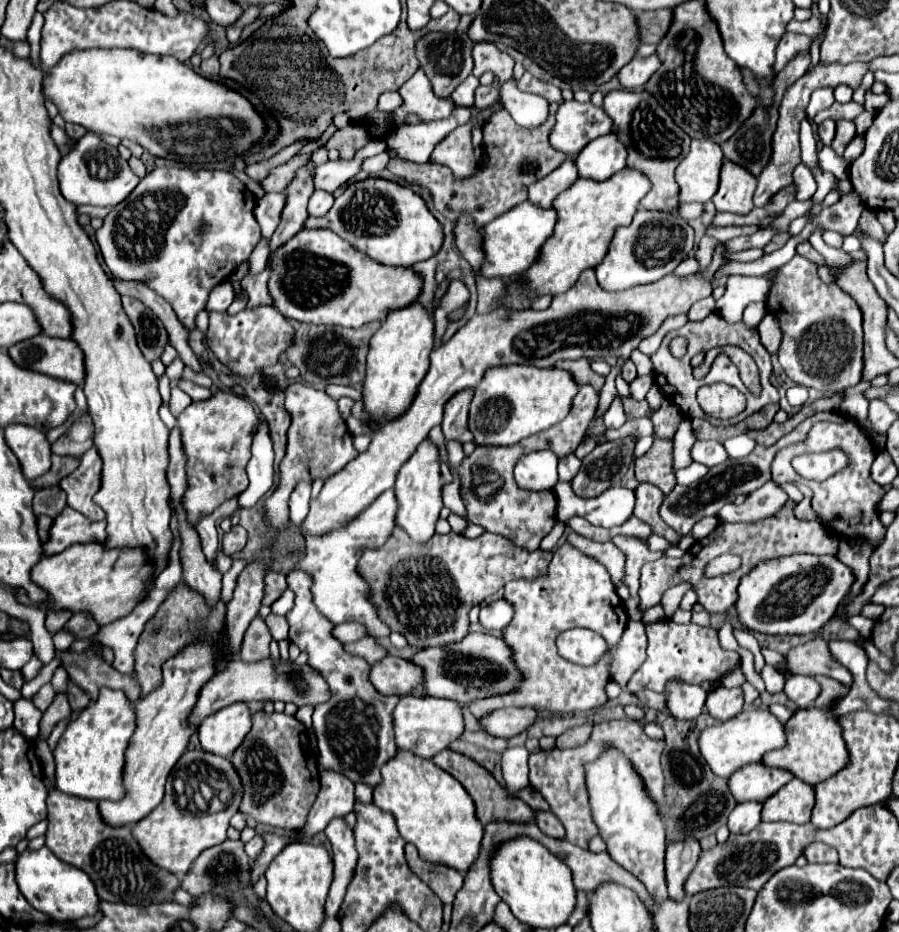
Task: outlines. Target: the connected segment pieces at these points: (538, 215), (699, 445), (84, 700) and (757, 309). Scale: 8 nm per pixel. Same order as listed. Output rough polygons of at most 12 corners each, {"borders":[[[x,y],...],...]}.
{"borders":[[[522,202],[482,228],[474,276],[510,280],[536,260],[556,212]],[[696,442],[694,462],[712,468],[728,458],[720,442]],[[76,684],[68,686],[68,702],[72,712],[80,712],[90,698]],[[754,302],[744,310],[748,328],[758,328],[768,312],[764,302]]]}

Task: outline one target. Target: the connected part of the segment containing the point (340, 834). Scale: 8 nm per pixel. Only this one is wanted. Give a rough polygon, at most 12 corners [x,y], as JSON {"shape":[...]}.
{"shape":[[344,816],[324,834],[334,852],[334,882],[326,914],[336,916],[358,854]]}

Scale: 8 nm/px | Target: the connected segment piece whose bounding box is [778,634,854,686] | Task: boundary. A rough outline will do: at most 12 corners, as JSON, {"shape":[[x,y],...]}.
{"shape":[[820,634],[784,654],[780,674],[828,676],[852,686]]}

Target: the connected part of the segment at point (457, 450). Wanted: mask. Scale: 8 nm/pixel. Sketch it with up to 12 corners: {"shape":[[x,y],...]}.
{"shape":[[448,440],[450,464],[458,466],[464,460],[464,448],[458,440]]}

